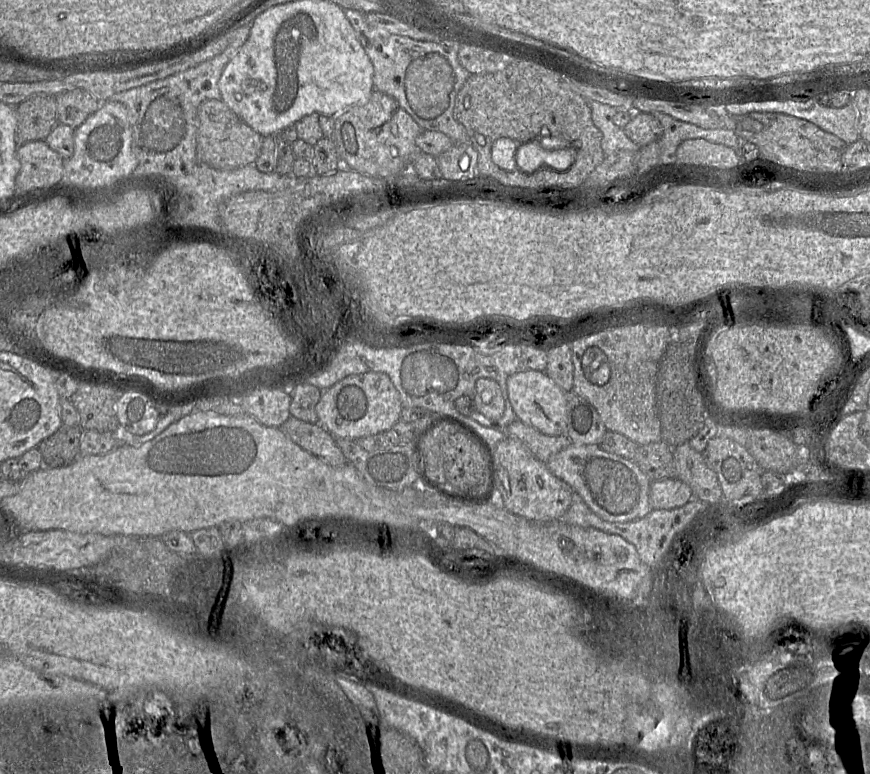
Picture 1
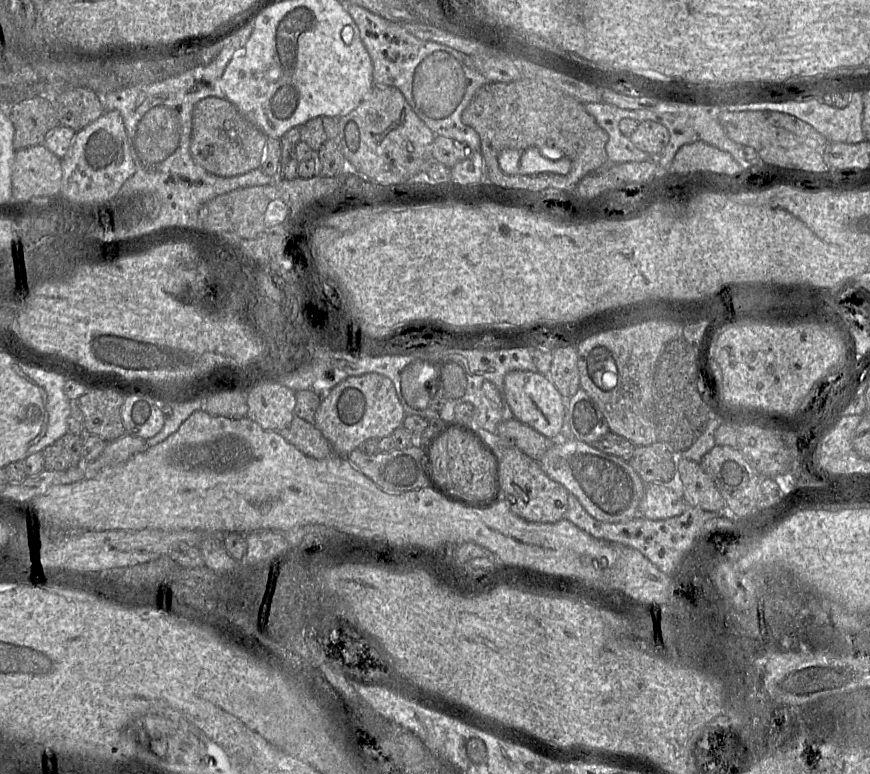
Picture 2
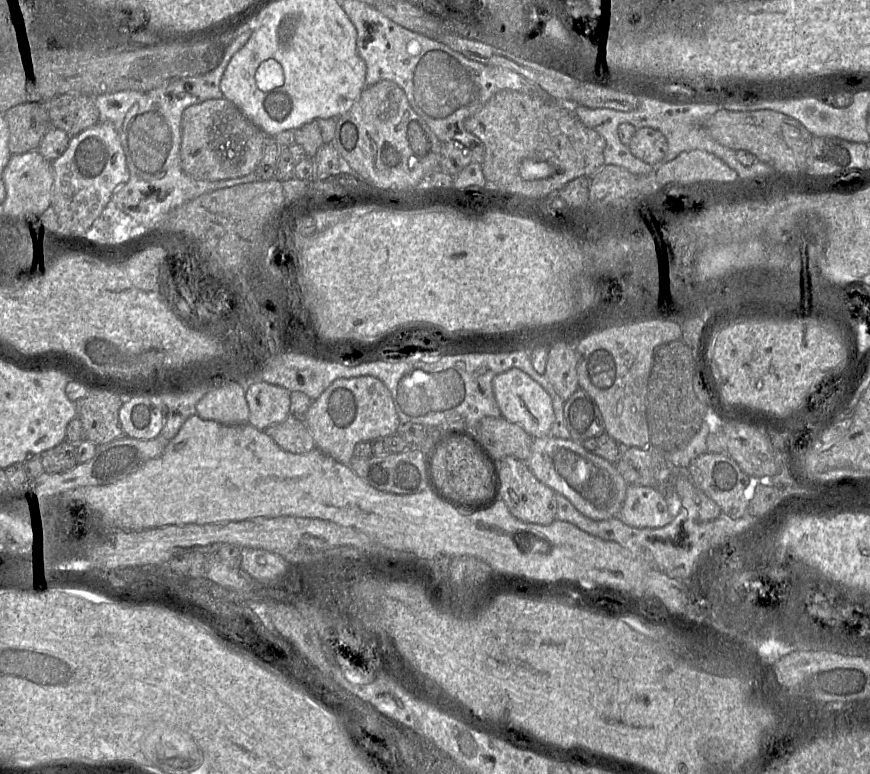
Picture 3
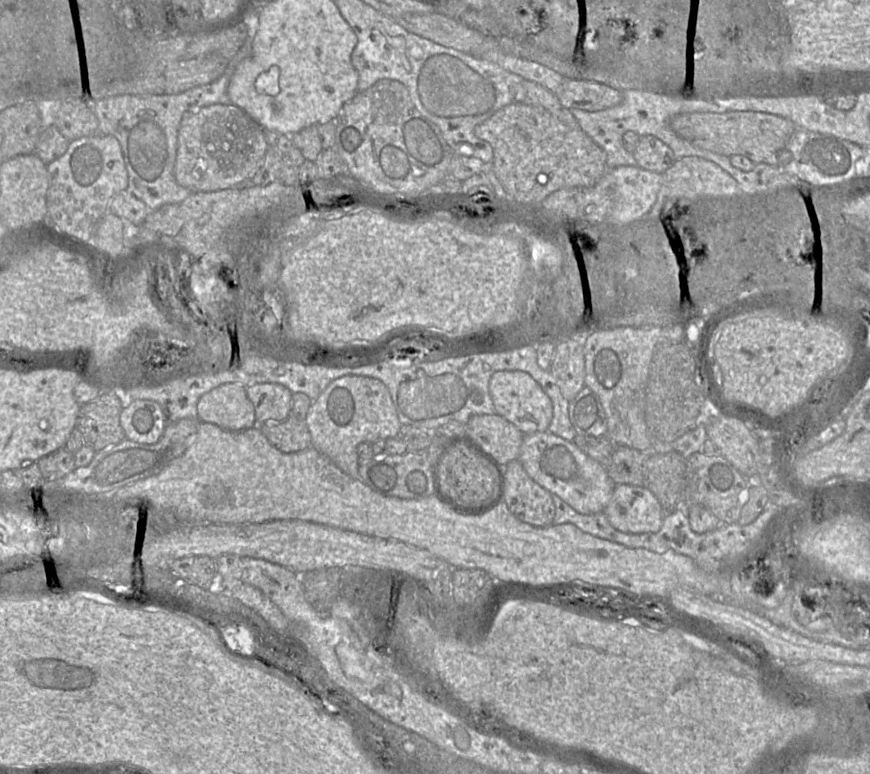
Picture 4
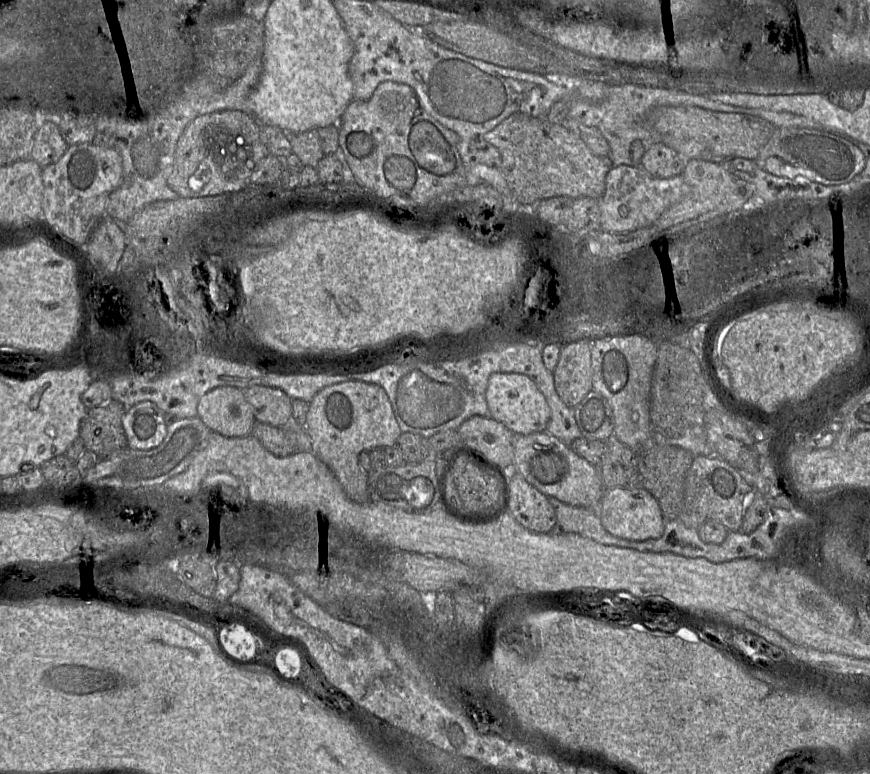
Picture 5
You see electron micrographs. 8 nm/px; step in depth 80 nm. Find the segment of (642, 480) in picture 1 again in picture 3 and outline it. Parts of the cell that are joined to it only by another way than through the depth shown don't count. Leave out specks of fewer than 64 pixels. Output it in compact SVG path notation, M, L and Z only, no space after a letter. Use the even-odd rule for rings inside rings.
M551 435L534 438L526 463L540 482L565 496L584 516L596 521L618 517L628 484L615 464L588 452L580 443Z

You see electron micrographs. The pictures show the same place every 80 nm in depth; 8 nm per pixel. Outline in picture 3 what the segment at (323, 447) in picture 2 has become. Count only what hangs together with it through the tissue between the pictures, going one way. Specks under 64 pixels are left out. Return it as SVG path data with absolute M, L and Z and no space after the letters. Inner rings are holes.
M293 415L277 424L269 426L264 432L283 450L295 454L315 449L315 442L307 426Z

